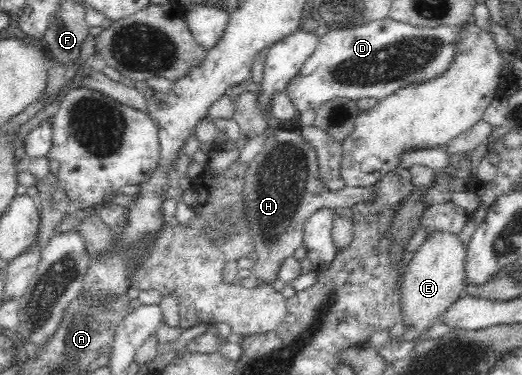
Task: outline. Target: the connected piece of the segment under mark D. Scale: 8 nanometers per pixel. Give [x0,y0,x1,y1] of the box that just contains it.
[285,16,461,113]

